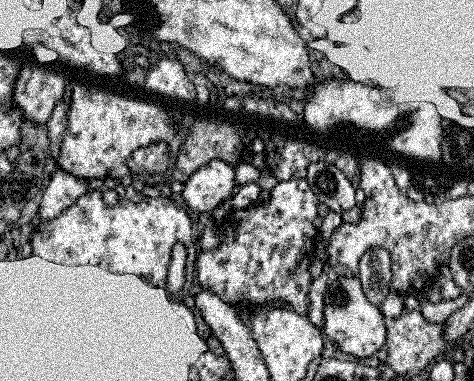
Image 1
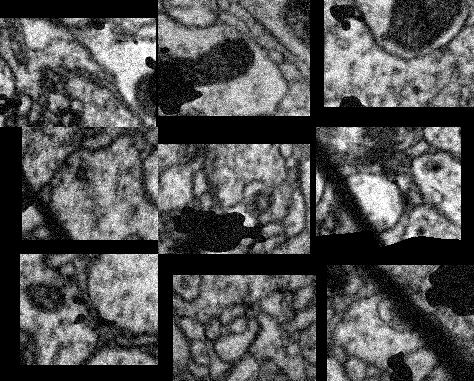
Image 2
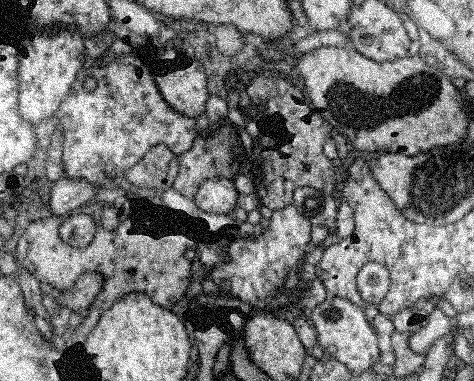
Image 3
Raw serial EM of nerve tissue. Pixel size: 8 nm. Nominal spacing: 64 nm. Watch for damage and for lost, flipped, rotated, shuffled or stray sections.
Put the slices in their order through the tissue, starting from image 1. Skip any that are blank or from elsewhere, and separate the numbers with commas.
1, 3, 2

